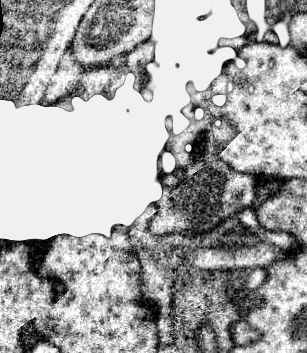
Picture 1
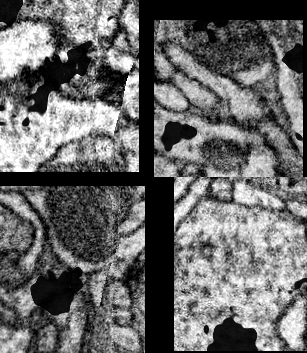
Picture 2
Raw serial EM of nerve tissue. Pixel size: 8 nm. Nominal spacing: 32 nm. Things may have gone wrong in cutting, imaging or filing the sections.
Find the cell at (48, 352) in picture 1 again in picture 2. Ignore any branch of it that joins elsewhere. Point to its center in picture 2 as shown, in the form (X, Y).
(292, 327)

